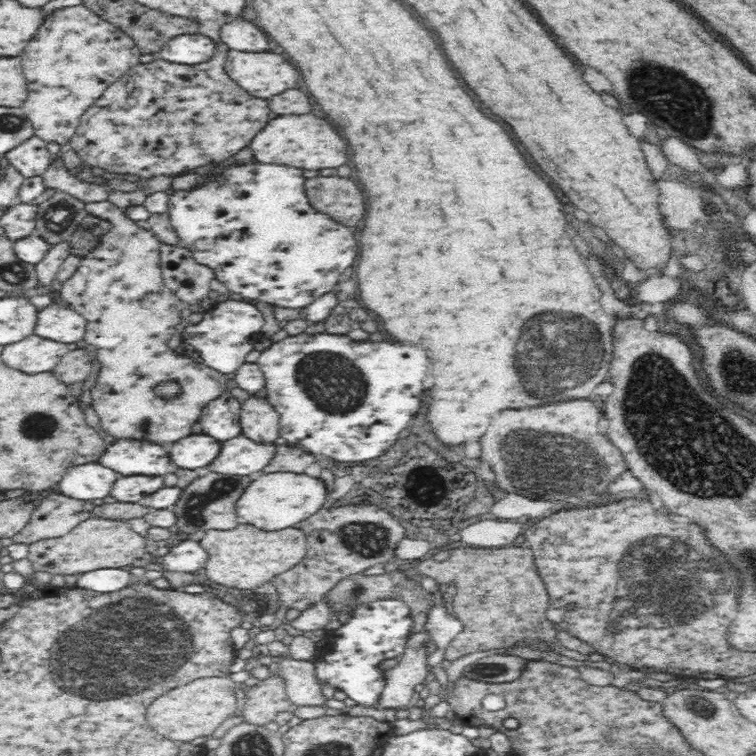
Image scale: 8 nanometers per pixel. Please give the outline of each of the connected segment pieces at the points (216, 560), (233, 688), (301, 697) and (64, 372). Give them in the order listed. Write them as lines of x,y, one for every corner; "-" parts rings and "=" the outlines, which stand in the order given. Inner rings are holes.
238,526
236,530
208,530
199,544
208,550
208,566
205,573
216,584
252,590
269,582
279,574
296,566
307,554
306,536
298,528
262,532
254,526
=
230,677
197,678
180,688
166,692
146,708
146,720
152,730
177,744
195,738
210,737
212,733
240,708
240,686
=
274,657
268,660
274,660
280,666
277,668
278,675
284,679
286,695
294,705
326,706
322,685
314,677
312,661
296,660
292,657
=
87,348
74,349
65,354
61,360
62,362
54,367
54,376
60,383
69,386
88,380
90,372
92,372
92,358
88,355

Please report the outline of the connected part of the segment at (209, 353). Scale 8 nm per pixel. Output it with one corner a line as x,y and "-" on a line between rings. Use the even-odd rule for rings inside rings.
227,300
220,304
210,304
203,318
195,325
183,330
184,342
191,344
200,354
200,362
208,368
222,374
236,372
242,363
246,363
246,354
254,350
254,338
262,334
264,317
256,306
242,300

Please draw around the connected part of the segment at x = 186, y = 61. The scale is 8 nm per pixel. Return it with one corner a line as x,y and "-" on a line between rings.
181,34
172,37
159,51
158,58
176,65
197,65
208,62
216,52
216,44
202,34

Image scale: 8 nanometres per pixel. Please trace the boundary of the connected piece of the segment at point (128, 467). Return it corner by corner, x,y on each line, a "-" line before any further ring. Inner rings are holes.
118,438
102,454
100,464
124,476
130,476
130,474
162,476
162,474
168,474
170,456
160,444
146,442
146,440
120,440

